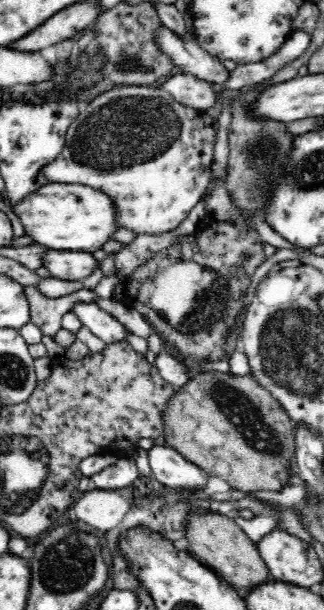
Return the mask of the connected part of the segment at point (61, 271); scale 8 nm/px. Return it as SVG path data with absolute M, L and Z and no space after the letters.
M47 248L42 266L46 267L52 278L83 281L96 271L98 263L91 253Z

